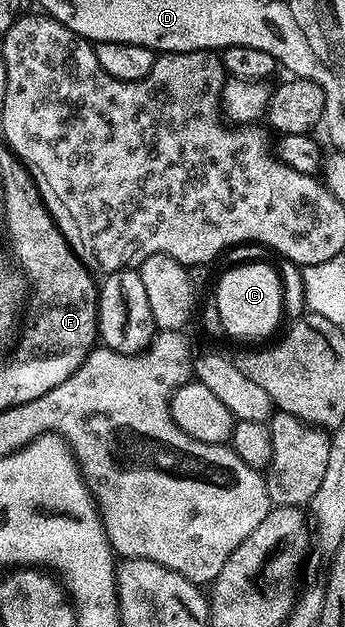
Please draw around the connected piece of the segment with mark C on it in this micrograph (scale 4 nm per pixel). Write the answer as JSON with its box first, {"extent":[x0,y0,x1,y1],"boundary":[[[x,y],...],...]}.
{"extent":[212,264,284,340],"boundary":[[[238,264],[230,268],[213,285],[214,302],[212,308],[220,312],[220,321],[227,337],[235,336],[238,340],[258,340],[261,336],[270,336],[284,320],[282,310],[282,279],[278,276],[277,267],[270,264]]]}

